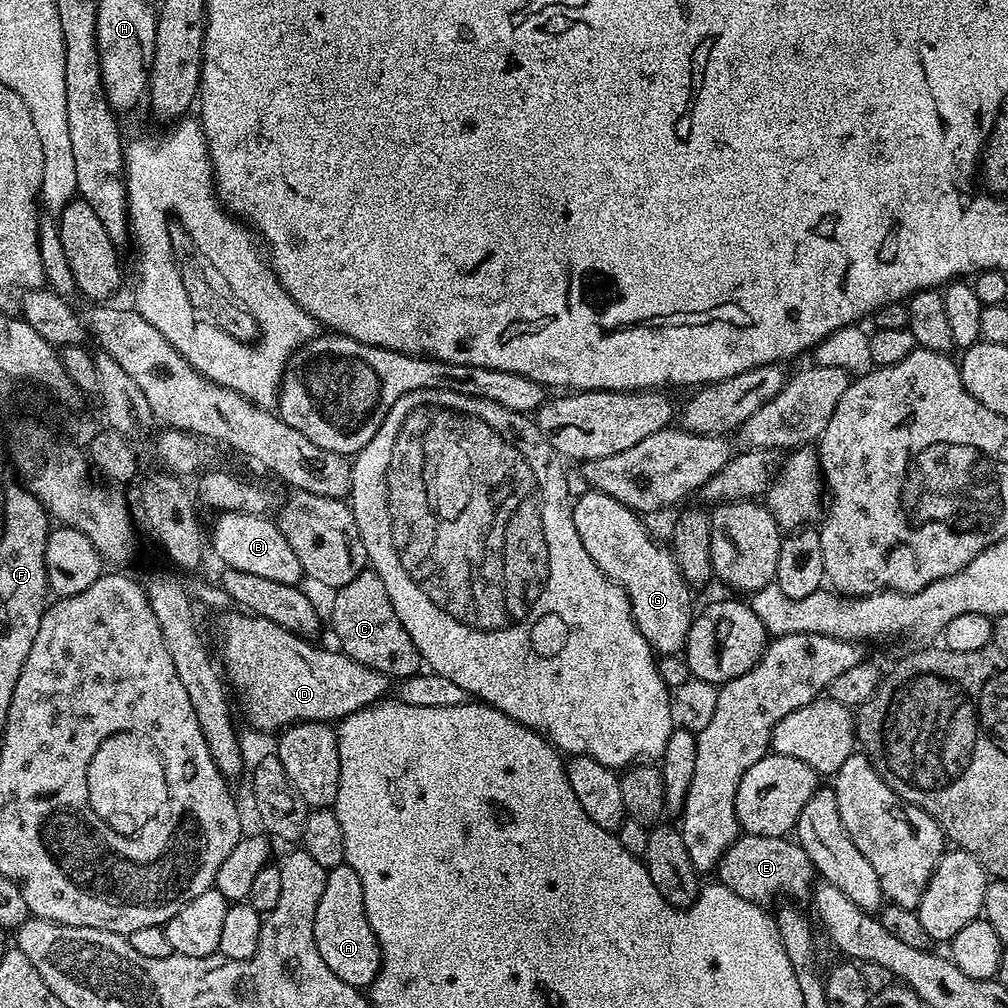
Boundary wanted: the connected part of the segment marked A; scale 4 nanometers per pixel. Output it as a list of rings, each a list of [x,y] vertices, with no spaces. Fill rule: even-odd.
[[[346,863],[327,869],[327,873],[326,890],[322,890],[318,910],[314,910],[314,942],[318,946],[318,954],[322,954],[322,962],[326,962],[326,966],[330,966],[330,970],[334,970],[334,974],[338,974],[342,982],[364,990],[376,980],[376,975],[380,972],[380,947],[366,918],[366,906],[362,902],[362,882]]]

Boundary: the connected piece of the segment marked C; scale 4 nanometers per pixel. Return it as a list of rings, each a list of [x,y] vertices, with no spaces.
[[[365,570],[354,578],[354,582],[346,582],[346,586],[335,589],[332,600],[332,628],[336,631],[336,636],[340,639],[339,647],[350,658],[362,662],[364,666],[370,666],[389,678],[403,678],[405,676],[415,676],[421,671],[422,661],[420,651],[414,646],[410,634],[406,634],[406,626],[394,614],[394,606],[390,602],[390,594],[386,594],[386,586],[382,578],[371,570]]]

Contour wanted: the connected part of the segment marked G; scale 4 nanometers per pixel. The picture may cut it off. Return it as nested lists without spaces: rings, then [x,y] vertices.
[[[584,490],[580,497],[575,497],[572,517],[574,530],[578,530],[582,546],[586,546],[586,554],[594,558],[604,576],[628,595],[634,622],[653,653],[660,656],[683,653],[694,619],[694,592],[680,573],[673,549],[663,548],[658,541],[652,540],[647,526],[640,521],[643,519],[618,502],[618,498],[610,498],[610,494]]]

